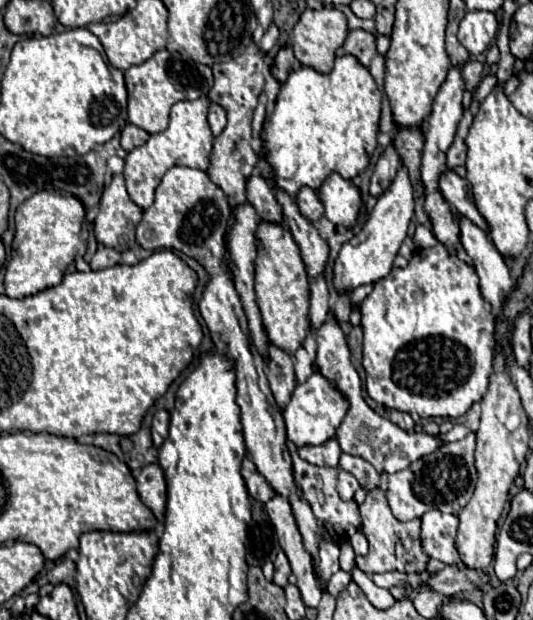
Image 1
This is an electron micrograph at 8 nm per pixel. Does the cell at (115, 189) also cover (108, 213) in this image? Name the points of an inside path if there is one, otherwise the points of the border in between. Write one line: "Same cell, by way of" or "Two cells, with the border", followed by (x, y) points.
Same cell, by way of (109, 201)

